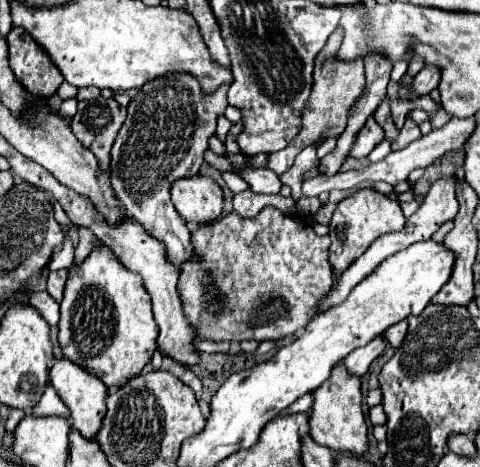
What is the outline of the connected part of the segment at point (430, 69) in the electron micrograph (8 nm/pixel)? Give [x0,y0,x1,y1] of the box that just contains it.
[412,65,440,95]

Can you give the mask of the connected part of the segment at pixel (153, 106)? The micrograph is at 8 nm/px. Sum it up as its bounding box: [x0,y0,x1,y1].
[110,71,230,271]

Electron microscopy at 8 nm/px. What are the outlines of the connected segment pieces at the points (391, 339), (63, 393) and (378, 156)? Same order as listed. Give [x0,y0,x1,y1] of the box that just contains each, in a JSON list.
[[384,320,408,347],[50,359,108,439],[368,140,391,163]]

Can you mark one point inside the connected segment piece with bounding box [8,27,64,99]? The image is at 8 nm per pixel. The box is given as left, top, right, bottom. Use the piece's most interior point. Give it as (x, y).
(32, 67)

